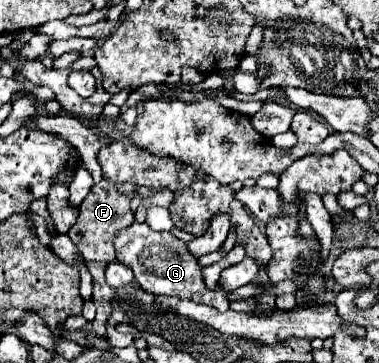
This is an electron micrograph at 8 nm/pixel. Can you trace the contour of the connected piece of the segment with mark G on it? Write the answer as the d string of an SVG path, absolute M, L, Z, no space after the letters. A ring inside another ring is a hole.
M133 222L125 230L117 232L115 250L117 250L117 260L133 270L135 280L139 282L141 290L155 294L155 296L167 294L167 296L191 298L201 304L213 306L220 312L229 310L229 306L231 306L229 292L223 290L221 284L217 284L215 290L207 290L207 286L203 282L203 274L201 274L203 266L189 252L187 242L175 238L171 232L155 232L147 222L143 222L143 224Z

